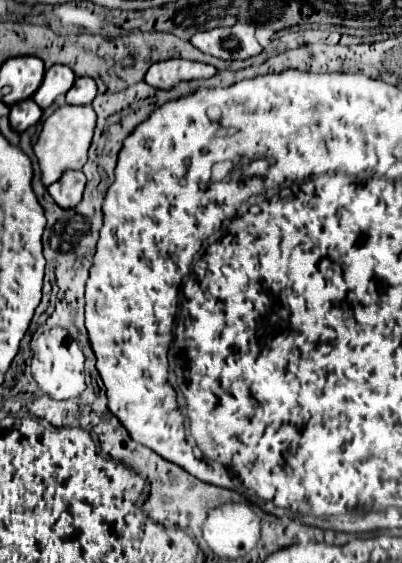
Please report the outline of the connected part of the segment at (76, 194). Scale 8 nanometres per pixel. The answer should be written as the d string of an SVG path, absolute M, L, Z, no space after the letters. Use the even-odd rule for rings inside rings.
M66 170L60 180L48 186L50 196L62 208L74 208L82 200L86 176L80 170Z

